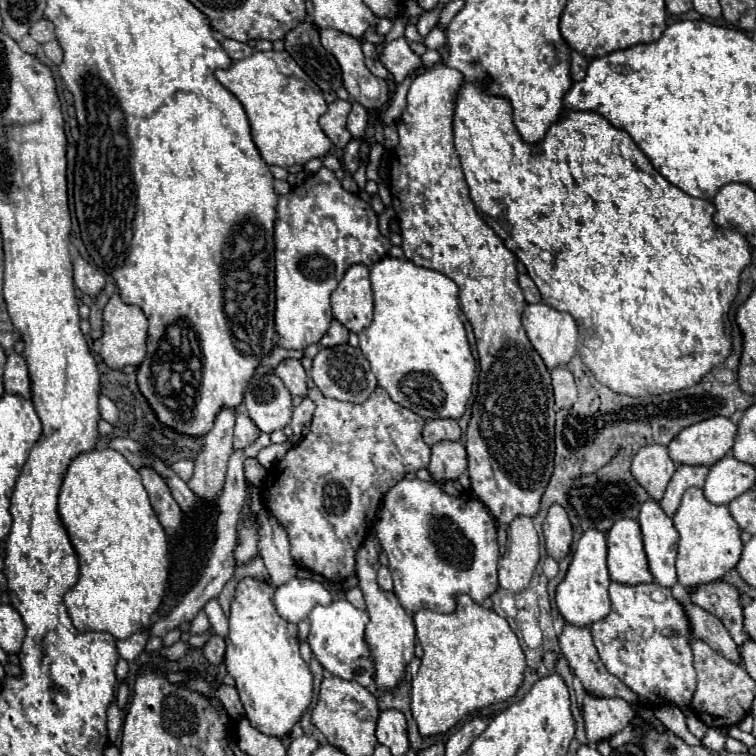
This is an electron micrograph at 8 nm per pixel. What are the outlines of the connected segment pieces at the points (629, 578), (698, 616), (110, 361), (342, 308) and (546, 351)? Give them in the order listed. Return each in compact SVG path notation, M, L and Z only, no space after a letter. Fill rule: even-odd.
M618 520L608 530L608 572L620 584L650 584L648 558L644 556L644 542L640 540L640 524L636 520Z
M682 604L682 606L688 616L688 622L692 624L694 638L704 640L712 650L716 650L724 658L742 664L740 654L738 654L738 646L734 644L734 640L730 638L730 634L726 632L726 628L722 626L722 622L716 616L712 616L710 612L702 610L696 604Z
M114 294L104 306L102 336L94 340L94 352L102 358L102 362L110 370L122 370L124 366L138 366L146 354L146 328L148 328L148 322L142 310L138 306L124 304L120 296Z
M350 266L332 292L332 314L340 324L350 332L358 334L372 322L372 288L370 288L370 270L366 266Z
M544 302L526 304L524 314L522 314L522 326L526 328L526 334L532 342L532 346L536 348L536 352L540 354L540 358L544 360L548 370L562 366L562 364L568 364L572 360L572 356L576 354L578 328L576 328L576 320L568 312L560 312Z

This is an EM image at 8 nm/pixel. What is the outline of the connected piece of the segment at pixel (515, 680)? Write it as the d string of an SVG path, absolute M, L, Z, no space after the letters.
M460 594L456 596L456 610L452 614L418 610L414 614L414 626L424 656L412 680L410 710L422 736L444 734L460 718L516 694L526 664L520 642L506 618Z

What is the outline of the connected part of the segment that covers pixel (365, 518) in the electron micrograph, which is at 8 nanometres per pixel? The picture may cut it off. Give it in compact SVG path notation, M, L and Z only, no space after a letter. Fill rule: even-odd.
M380 386L362 404L324 398L316 388L312 388L308 396L316 404L310 432L296 446L292 446L278 464L268 470L264 484L264 504L286 528L294 562L324 576L332 584L342 584L356 572L356 550L372 528L382 496L396 482L400 482L410 472L410 468L412 472L418 472L420 468L428 466L430 446L422 440L424 418L392 402L388 392Z

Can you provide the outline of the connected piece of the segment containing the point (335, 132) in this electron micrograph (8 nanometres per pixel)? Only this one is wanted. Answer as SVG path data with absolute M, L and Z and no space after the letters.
M334 100L328 106L328 112L320 118L320 128L332 140L332 144L338 148L344 148L352 140L352 134L346 128L348 112L350 112L350 102Z

